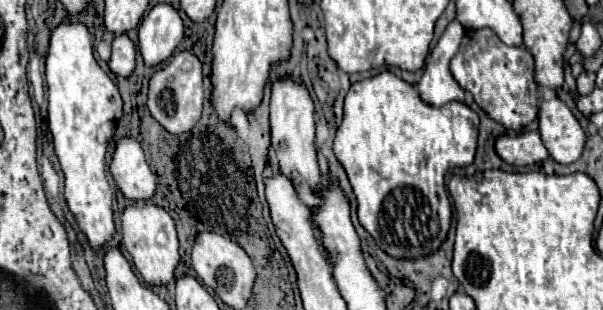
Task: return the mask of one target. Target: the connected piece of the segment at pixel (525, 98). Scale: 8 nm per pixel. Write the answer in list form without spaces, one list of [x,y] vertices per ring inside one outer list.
[[[489,28],[467,30],[459,52],[451,60],[451,74],[463,90],[469,90],[475,102],[499,124],[521,132],[537,118],[539,92],[533,78],[533,56],[523,46],[503,44]]]

